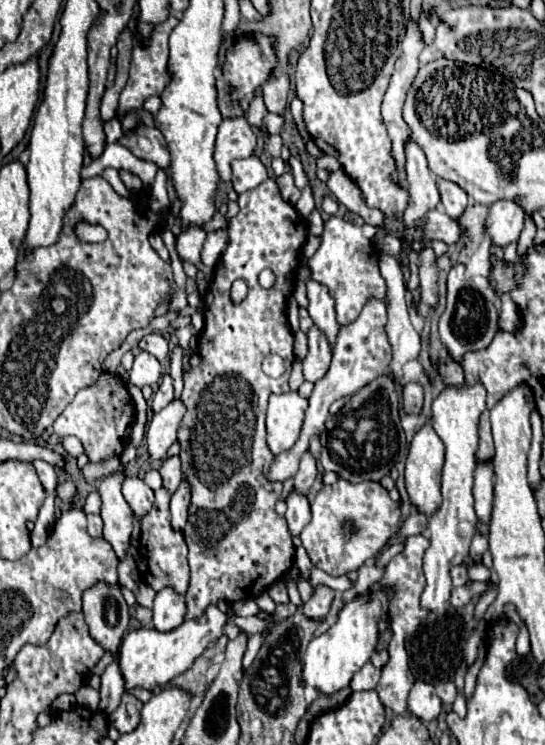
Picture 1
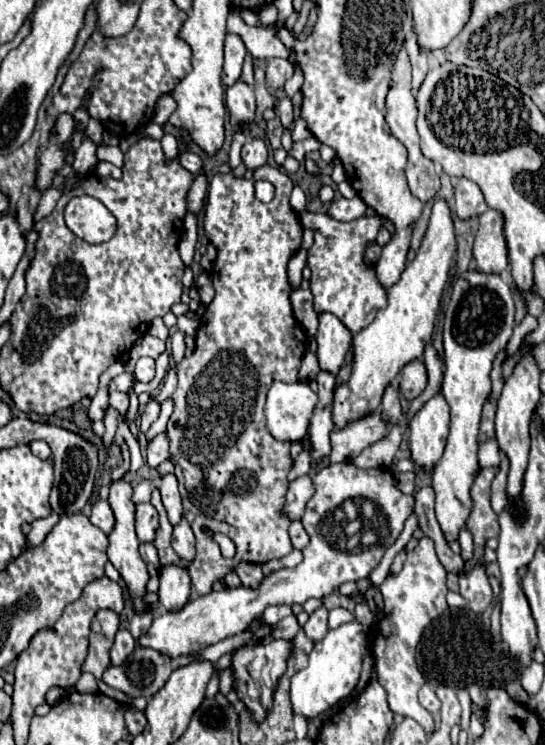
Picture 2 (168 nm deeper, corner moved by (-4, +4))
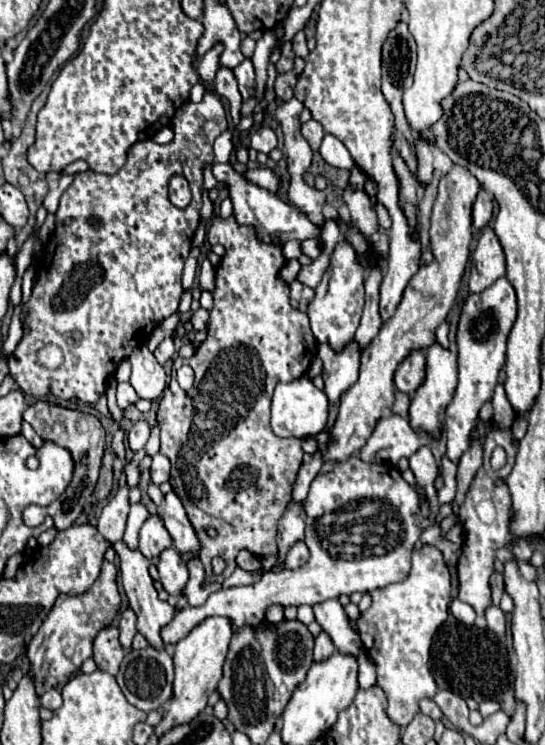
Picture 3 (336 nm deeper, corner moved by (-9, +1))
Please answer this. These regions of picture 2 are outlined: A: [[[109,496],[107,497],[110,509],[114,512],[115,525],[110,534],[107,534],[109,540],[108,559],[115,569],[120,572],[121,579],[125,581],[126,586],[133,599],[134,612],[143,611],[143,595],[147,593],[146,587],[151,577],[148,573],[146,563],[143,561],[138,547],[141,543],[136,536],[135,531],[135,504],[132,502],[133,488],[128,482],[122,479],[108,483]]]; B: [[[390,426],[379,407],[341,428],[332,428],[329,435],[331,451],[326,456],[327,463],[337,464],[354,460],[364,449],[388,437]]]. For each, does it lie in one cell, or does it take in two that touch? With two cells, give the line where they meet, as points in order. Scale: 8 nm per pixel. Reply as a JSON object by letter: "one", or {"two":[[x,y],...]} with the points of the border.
{"A":"one","B":"one"}

